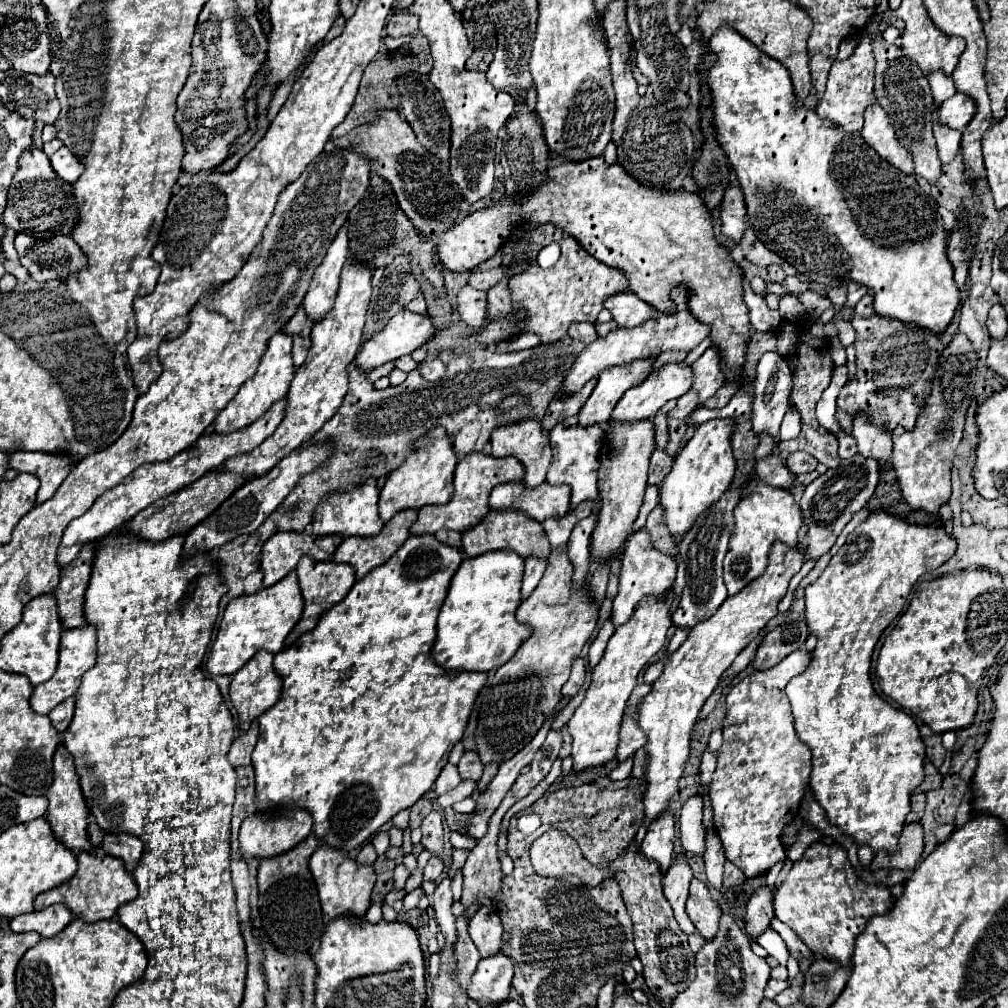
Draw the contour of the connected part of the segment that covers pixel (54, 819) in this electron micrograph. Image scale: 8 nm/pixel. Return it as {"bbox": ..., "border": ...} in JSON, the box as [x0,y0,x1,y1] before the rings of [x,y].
{"bbox":[48,745,96,853],"border":[[[64,745],[58,747],[56,755],[54,755],[54,783],[48,789],[48,821],[52,825],[52,831],[56,835],[58,841],[62,841],[66,847],[70,847],[72,851],[90,851],[96,853],[96,849],[90,845],[88,835],[86,835],[86,825],[88,825],[88,809],[80,791],[80,781],[74,769],[74,759],[70,757],[70,753],[64,749]]]}

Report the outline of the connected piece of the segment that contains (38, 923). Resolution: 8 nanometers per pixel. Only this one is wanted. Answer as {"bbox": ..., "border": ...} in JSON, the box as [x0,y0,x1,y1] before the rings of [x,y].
{"bbox":[10,905,74,937],"border":[[[50,905],[42,911],[32,911],[32,913],[14,917],[10,921],[10,927],[16,933],[36,931],[42,937],[52,937],[52,935],[60,933],[72,919],[74,919],[74,915],[72,915],[72,911],[66,909],[66,905]]]}

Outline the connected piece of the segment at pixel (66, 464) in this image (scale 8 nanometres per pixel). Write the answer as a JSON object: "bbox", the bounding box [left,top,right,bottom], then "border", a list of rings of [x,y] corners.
{"bbox":[8,451,72,503],"border":[[[16,451],[10,453],[8,469],[14,469],[18,473],[34,473],[40,479],[40,489],[36,503],[48,501],[56,489],[62,485],[62,481],[68,477],[72,469],[72,459],[62,457],[62,455],[46,455],[46,453],[26,453],[26,451]]]}

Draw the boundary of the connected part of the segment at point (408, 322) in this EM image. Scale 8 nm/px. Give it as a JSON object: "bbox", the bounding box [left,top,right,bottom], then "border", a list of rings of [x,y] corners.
{"bbox":[352,309,436,371],"border":[[[404,309],[396,317],[392,317],[388,321],[388,325],[380,333],[376,333],[368,343],[362,345],[362,349],[356,355],[356,359],[354,359],[352,365],[358,367],[358,369],[364,369],[364,371],[370,371],[374,367],[380,367],[380,365],[384,365],[388,361],[394,361],[394,359],[402,357],[402,355],[410,355],[412,351],[416,351],[424,343],[428,343],[434,337],[434,331],[436,329],[434,329],[432,317],[428,313],[426,315],[418,315],[418,313],[412,313],[412,311]]]}

